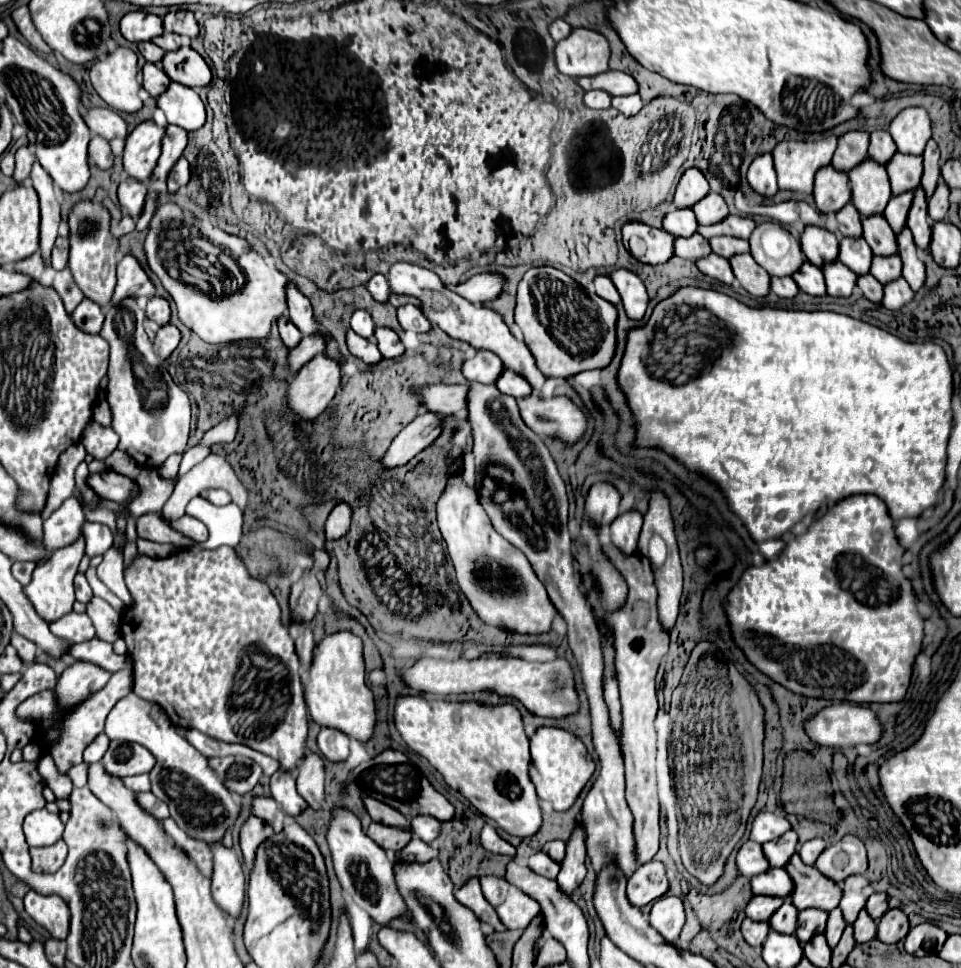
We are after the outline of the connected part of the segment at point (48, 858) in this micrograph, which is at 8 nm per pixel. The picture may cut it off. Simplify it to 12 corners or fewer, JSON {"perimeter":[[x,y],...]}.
{"perimeter":[[67,844],[31,848],[33,872],[53,874],[67,858]]}

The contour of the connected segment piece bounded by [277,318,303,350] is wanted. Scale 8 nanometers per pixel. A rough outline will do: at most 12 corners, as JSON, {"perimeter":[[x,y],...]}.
{"perimeter":[[281,318],[279,332],[289,350],[301,342],[303,334],[293,322]]}

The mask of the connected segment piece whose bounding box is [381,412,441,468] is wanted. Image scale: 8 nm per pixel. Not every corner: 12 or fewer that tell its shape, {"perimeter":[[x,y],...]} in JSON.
{"perimeter":[[423,412],[405,426],[381,458],[397,468],[425,450],[441,420]]}

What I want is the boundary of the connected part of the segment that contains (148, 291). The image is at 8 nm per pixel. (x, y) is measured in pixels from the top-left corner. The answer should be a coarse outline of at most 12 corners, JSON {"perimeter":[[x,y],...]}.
{"perimeter":[[131,254],[117,264],[111,304],[127,296],[155,296],[155,286]]}

